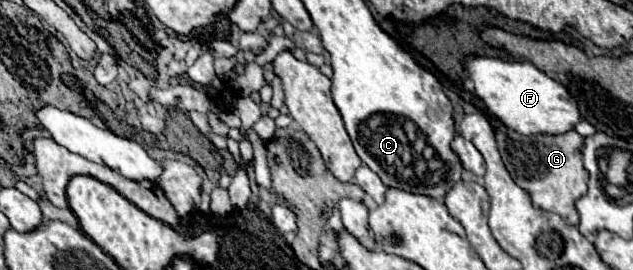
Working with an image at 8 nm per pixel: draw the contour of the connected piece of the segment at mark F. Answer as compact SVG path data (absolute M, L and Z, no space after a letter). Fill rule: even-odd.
M466 56L464 72L474 82L476 96L484 102L488 112L496 116L506 128L520 134L558 134L570 130L580 122L576 100L556 80L548 78L530 62L508 62L488 56Z

